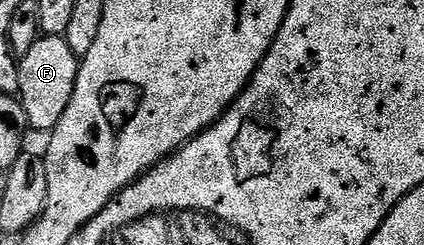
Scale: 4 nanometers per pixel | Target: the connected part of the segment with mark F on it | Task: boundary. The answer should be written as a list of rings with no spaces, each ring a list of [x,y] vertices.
[[[42,35],[36,45],[32,45],[32,49],[28,49],[28,53],[21,56],[18,64],[18,95],[24,105],[28,127],[30,123],[34,131],[53,131],[60,117],[64,117],[64,109],[68,109],[72,101],[79,66],[79,56],[72,53],[61,35]]]

